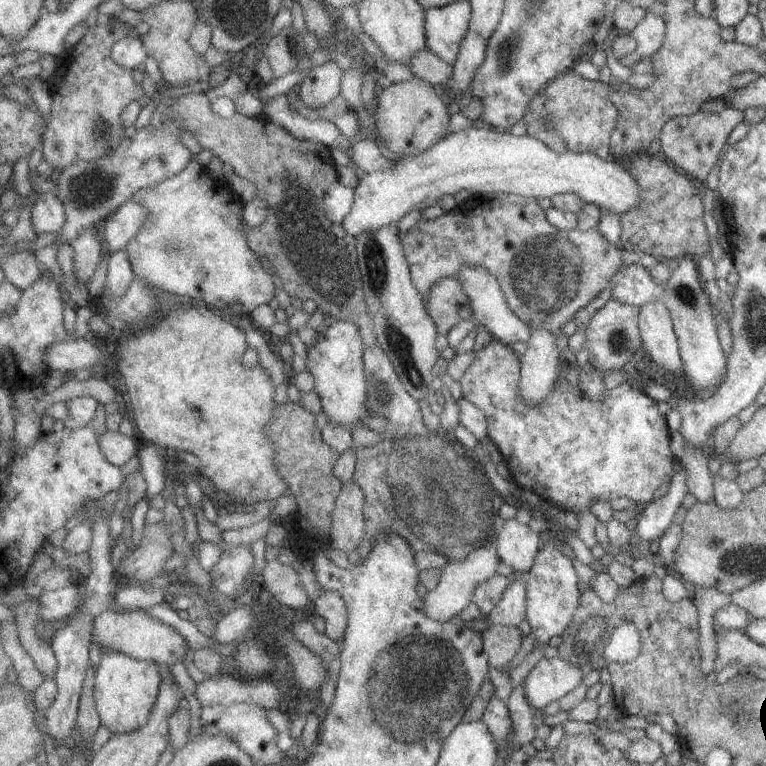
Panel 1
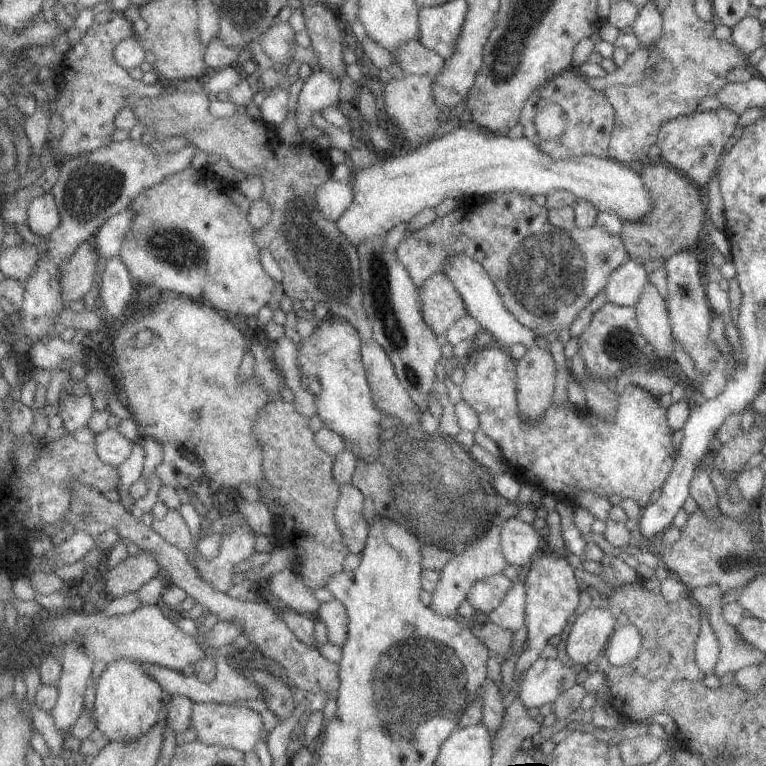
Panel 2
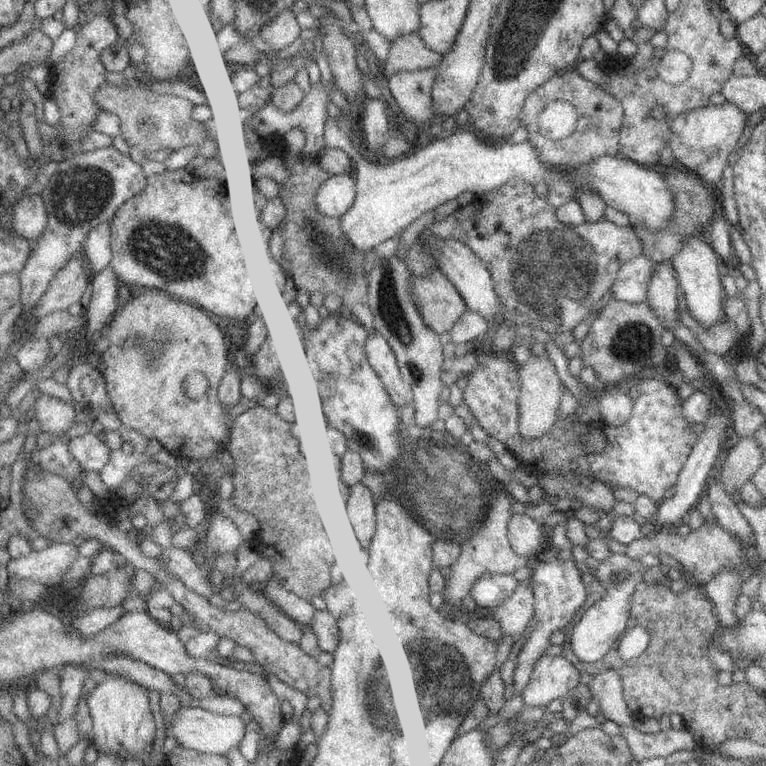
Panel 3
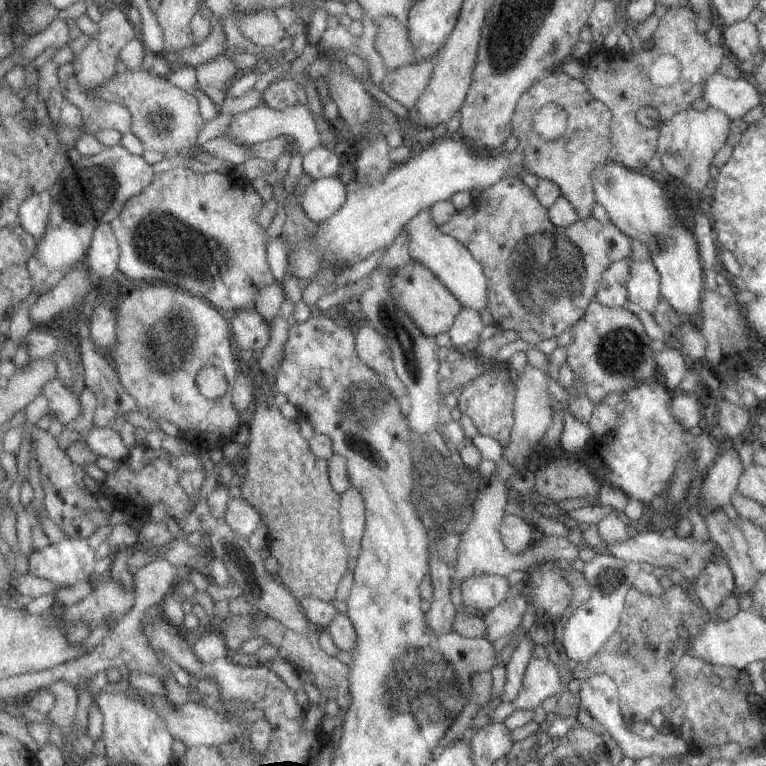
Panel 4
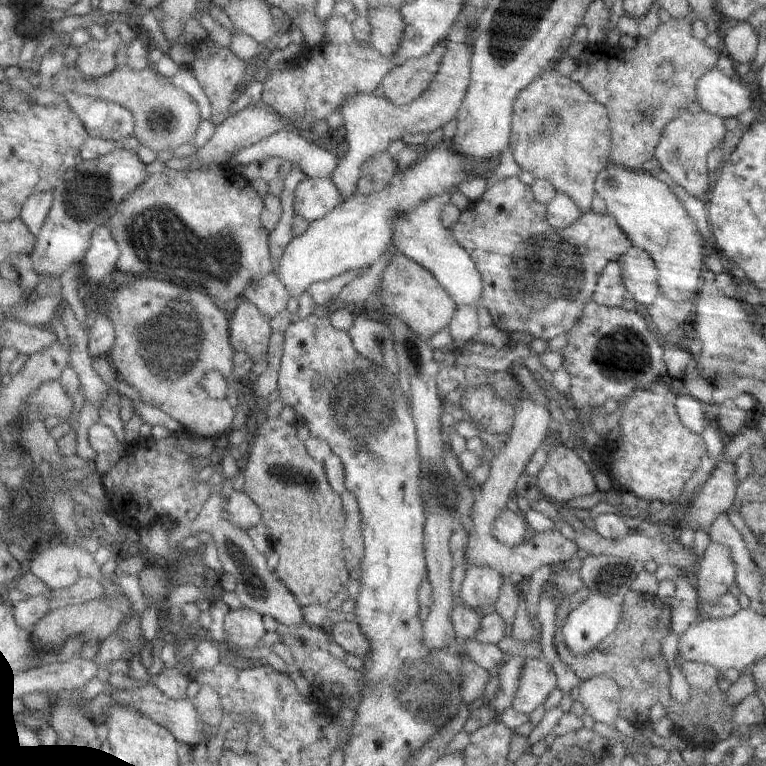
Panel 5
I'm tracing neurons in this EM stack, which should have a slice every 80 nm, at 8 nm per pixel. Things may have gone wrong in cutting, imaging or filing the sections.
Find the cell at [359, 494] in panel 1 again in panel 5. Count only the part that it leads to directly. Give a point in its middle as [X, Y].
[354, 538]

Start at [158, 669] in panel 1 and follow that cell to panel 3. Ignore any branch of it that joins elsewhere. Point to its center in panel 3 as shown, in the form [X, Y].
[124, 718]

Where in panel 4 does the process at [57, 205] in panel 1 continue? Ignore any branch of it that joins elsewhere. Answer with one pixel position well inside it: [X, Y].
[34, 216]

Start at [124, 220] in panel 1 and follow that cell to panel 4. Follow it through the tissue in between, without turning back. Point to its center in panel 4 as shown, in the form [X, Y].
[103, 260]

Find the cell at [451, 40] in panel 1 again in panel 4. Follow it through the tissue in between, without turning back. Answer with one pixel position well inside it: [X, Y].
[432, 19]

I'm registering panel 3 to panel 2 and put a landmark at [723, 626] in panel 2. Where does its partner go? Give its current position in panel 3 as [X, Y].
[734, 622]

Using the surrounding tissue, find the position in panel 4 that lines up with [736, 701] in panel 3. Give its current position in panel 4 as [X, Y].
[726, 704]

